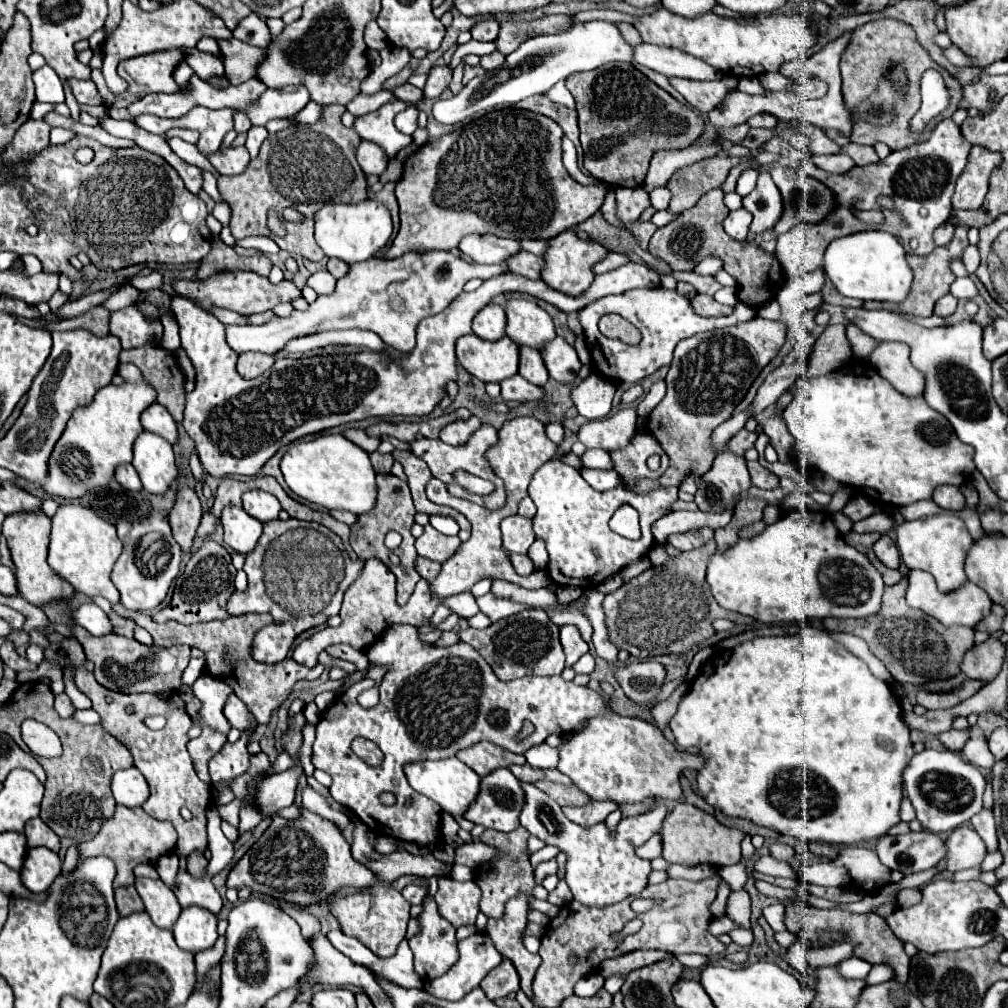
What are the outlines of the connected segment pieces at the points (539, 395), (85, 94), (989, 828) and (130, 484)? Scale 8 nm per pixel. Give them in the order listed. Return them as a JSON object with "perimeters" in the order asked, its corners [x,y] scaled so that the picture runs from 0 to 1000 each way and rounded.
{"perimeters":[[[[516,371],[502,375],[496,379],[498,383],[498,397],[502,399],[522,399],[522,397],[538,397],[540,395],[540,387],[536,383],[530,383],[528,379],[522,379],[522,375],[518,375]]],[[[67,79],[69,81],[69,87],[77,99],[77,103],[87,103],[87,105],[101,105],[101,97],[93,85],[91,79],[83,79],[83,81],[77,81],[77,79]]],[[[974,802],[970,810],[966,810],[964,813],[966,823],[972,827],[972,831],[976,831],[976,837],[980,843],[988,843],[990,841],[990,833],[988,833],[988,821],[986,821],[986,812],[984,812],[984,804]]],[[[121,460],[113,466],[113,474],[125,484],[125,486],[133,486],[133,488],[139,488],[141,486],[141,478],[133,466],[131,460]]]]}

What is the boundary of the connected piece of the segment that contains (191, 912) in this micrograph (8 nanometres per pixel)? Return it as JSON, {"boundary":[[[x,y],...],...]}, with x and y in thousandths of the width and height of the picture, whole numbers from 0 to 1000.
{"boundary":[[[198,899],[181,901],[177,913],[173,915],[173,933],[181,942],[198,944],[212,938],[214,927],[214,909],[208,903],[200,903]]]}

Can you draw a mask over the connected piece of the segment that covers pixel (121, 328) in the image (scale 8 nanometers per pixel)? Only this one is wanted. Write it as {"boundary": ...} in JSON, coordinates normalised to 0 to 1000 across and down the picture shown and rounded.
{"boundary":[[[135,304],[121,306],[109,315],[109,329],[119,335],[121,345],[135,345],[147,337],[161,337],[161,321],[157,317],[147,319]]]}

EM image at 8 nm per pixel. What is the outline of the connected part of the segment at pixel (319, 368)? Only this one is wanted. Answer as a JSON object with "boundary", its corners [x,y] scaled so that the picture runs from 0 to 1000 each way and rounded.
{"boundary":[[[623,260],[607,270],[589,274],[589,280],[585,282],[585,288],[581,292],[575,292],[573,296],[567,296],[563,292],[558,292],[546,284],[542,284],[538,278],[526,278],[514,272],[498,272],[486,278],[480,278],[480,282],[472,290],[458,290],[440,310],[427,313],[415,321],[413,329],[413,345],[401,353],[401,355],[383,355],[377,359],[375,349],[355,349],[355,351],[333,351],[333,353],[306,353],[298,357],[280,355],[274,357],[274,361],[258,371],[252,377],[238,375],[234,371],[234,351],[228,349],[228,343],[222,337],[222,321],[208,310],[196,306],[185,296],[173,294],[171,296],[171,310],[175,313],[175,319],[179,323],[179,335],[181,335],[181,347],[185,347],[185,353],[188,355],[192,369],[194,369],[194,385],[185,391],[185,407],[183,407],[183,427],[194,440],[194,450],[198,454],[198,460],[204,470],[212,474],[222,472],[254,472],[260,462],[284,440],[306,433],[315,431],[319,427],[369,415],[369,413],[425,413],[440,395],[442,381],[446,377],[454,375],[452,367],[452,351],[450,341],[456,333],[468,329],[468,317],[472,310],[486,302],[492,292],[500,290],[522,290],[526,294],[532,294],[536,298],[542,298],[550,302],[552,306],[560,310],[571,310],[577,308],[577,304],[583,304],[583,300],[591,300],[593,296],[599,296],[603,292],[617,292],[627,286],[639,286],[639,284],[655,284],[653,270],[641,266],[637,260]]]}

